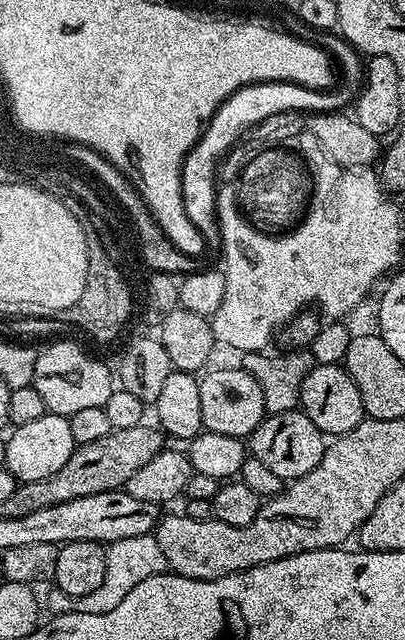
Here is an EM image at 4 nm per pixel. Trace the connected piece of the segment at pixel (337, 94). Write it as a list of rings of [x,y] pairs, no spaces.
[[[336,38],[330,41],[329,47],[327,46],[328,54],[332,56],[339,68],[339,82],[336,85],[328,89],[318,89],[315,87],[298,87],[296,83],[255,83],[248,87],[239,88],[230,99],[223,101],[223,105],[211,117],[211,121],[201,135],[205,143],[213,143],[213,155],[220,160],[226,154],[225,150],[237,138],[240,140],[243,133],[248,132],[259,121],[263,121],[275,113],[283,113],[284,111],[340,112],[342,109],[348,108],[345,106],[348,103],[350,106],[361,91],[363,59],[356,47],[346,43],[344,38]]]

